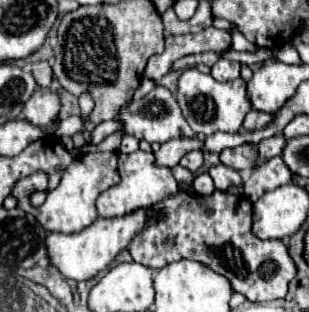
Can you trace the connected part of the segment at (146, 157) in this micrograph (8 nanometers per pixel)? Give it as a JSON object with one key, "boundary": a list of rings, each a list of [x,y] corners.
{"boundary":[[[137,150],[133,154],[119,154],[119,176],[121,182],[117,186],[111,186],[97,198],[97,212],[101,218],[115,218],[125,216],[137,208],[151,208],[157,202],[179,192],[179,184],[173,178],[171,168],[157,166],[153,152]]]}

